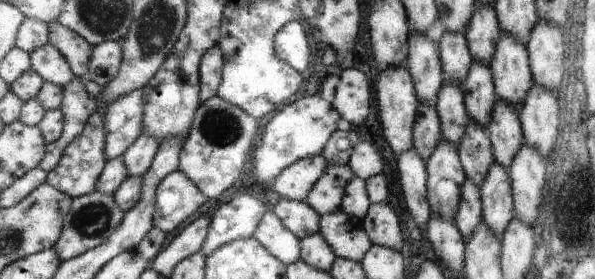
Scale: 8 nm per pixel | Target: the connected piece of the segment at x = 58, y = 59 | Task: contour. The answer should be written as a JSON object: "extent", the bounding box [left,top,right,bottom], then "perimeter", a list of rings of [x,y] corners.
{"extent":[32,43,76,87],"perimeter":[[[52,43],[32,54],[33,69],[48,82],[67,87],[76,74],[68,59]]]}

